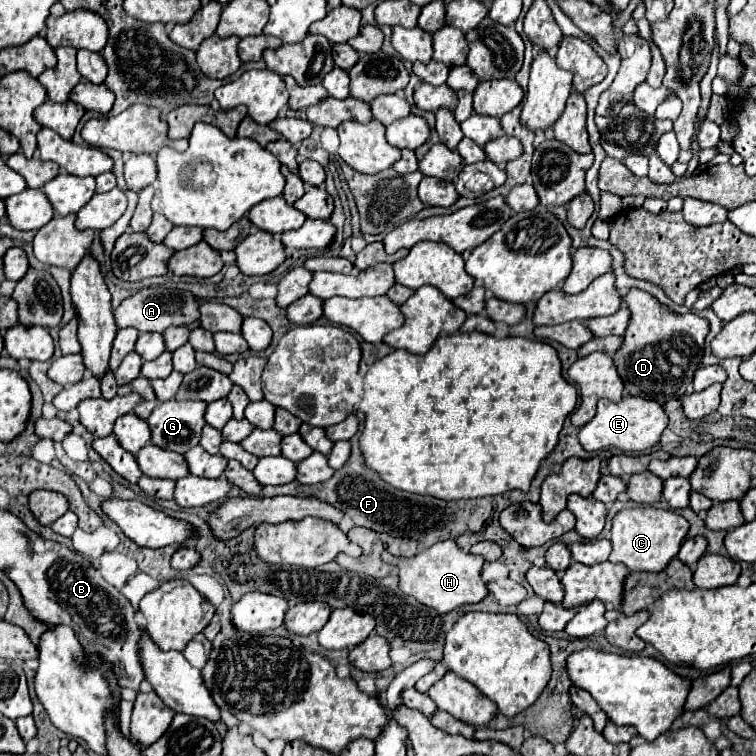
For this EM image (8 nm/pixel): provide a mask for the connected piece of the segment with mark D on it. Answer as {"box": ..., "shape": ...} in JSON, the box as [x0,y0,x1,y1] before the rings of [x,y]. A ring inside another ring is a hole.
{"box":[613,288,709,404],"shape":[[[631,288],[623,296],[623,304],[631,310],[631,320],[613,362],[625,390],[631,396],[641,396],[659,404],[665,404],[671,398],[681,400],[703,358],[703,342],[709,332],[709,322],[691,312],[675,314],[667,306],[659,304],[651,294],[637,288]]]}

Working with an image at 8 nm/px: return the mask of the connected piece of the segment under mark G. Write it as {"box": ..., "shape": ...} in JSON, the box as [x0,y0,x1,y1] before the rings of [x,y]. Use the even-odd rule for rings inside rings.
{"box":[147,400,205,454],"shape":[[[167,400],[153,408],[147,424],[151,428],[151,444],[185,454],[199,444],[201,428],[205,424],[205,404],[197,400]]]}

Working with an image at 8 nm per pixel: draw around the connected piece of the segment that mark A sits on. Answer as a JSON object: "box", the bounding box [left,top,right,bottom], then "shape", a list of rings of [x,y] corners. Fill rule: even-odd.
{"box":[113,288,197,332],"shape":[[[143,288],[137,294],[125,298],[113,312],[117,328],[137,328],[139,332],[163,332],[169,326],[187,326],[197,320],[197,298],[183,290],[173,288]]]}

